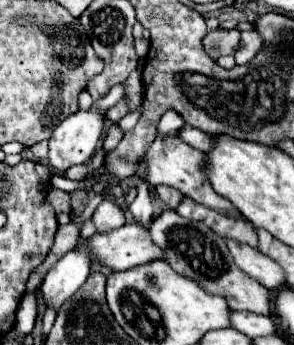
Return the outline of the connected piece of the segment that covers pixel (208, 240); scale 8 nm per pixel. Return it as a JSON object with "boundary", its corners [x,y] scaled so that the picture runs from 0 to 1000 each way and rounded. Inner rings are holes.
{"boundary":[[[558,609],[544,626],[524,632],[503,672],[517,684],[517,701],[558,730],[558,754],[578,765],[592,788],[660,812],[707,852],[741,852],[769,864],[789,899],[844,899],[905,916],[918,910],[912,835],[857,812],[796,765],[762,696],[735,672],[721,672],[701,649],[667,638],[626,638],[592,609]]]}

